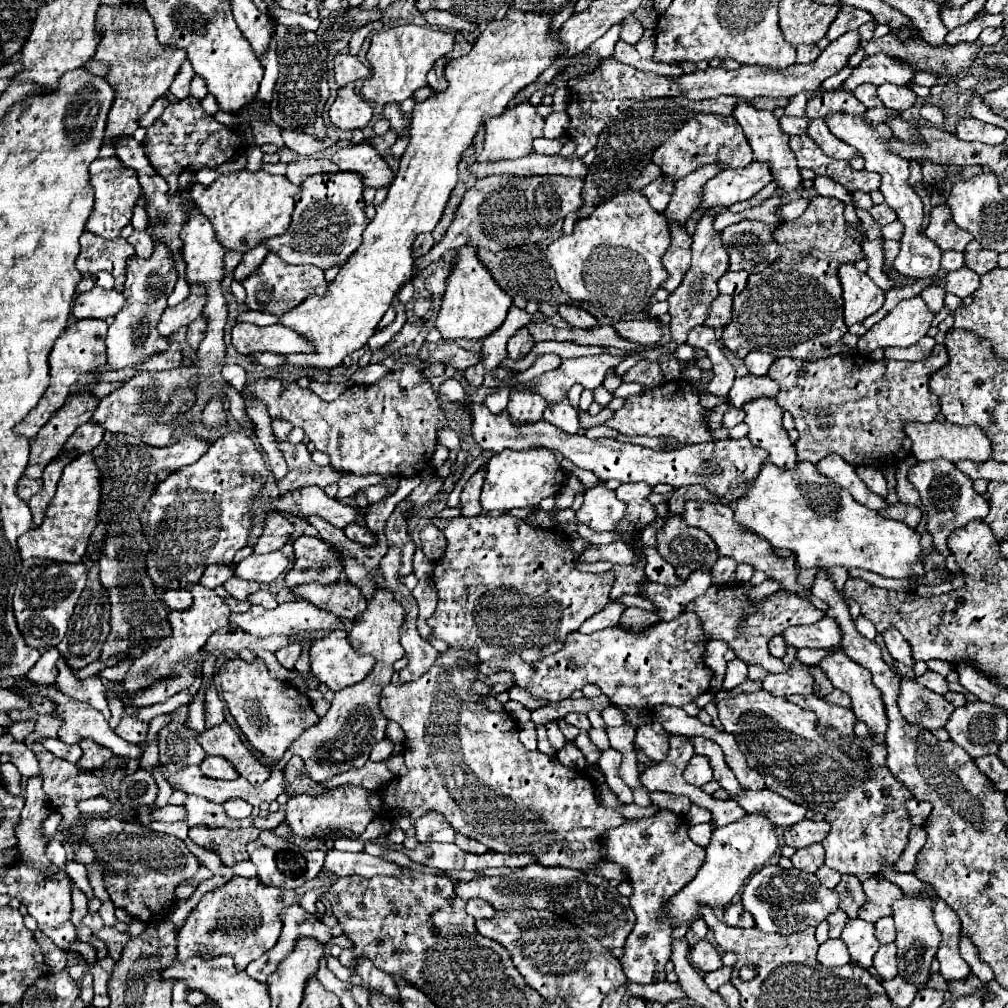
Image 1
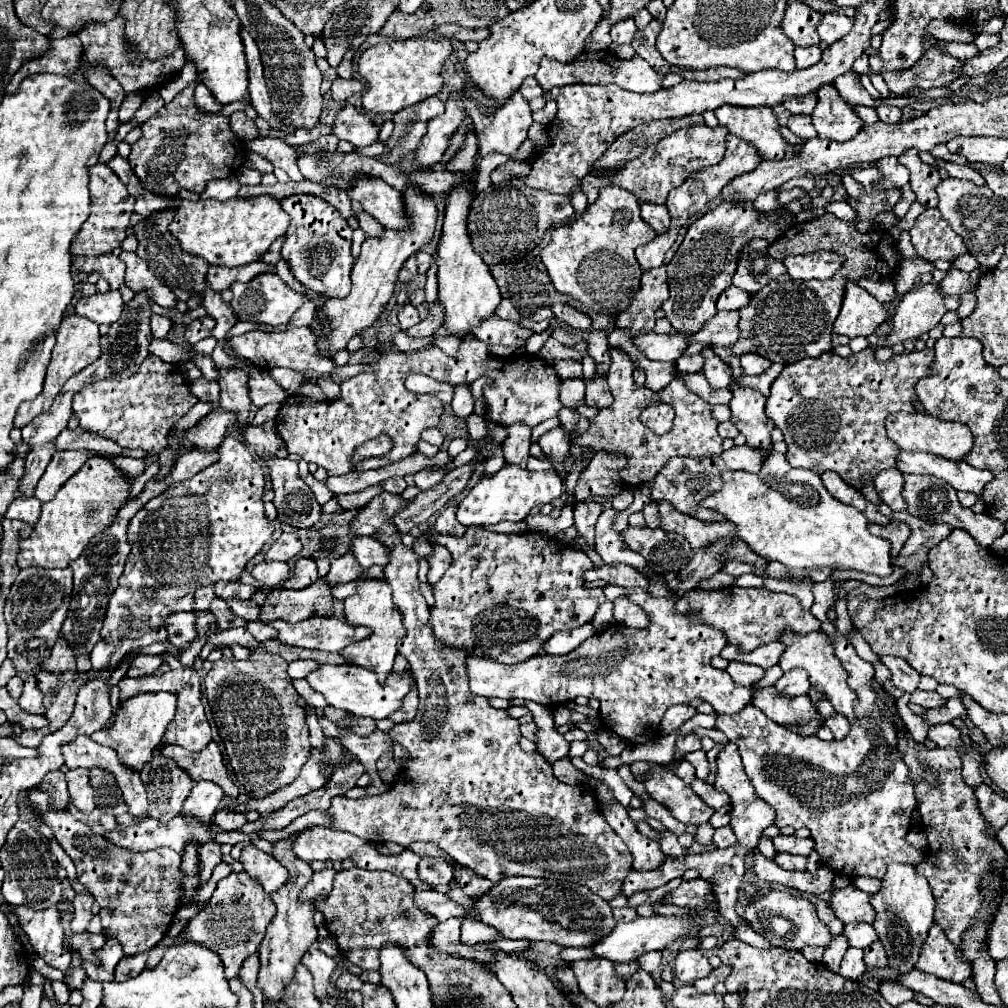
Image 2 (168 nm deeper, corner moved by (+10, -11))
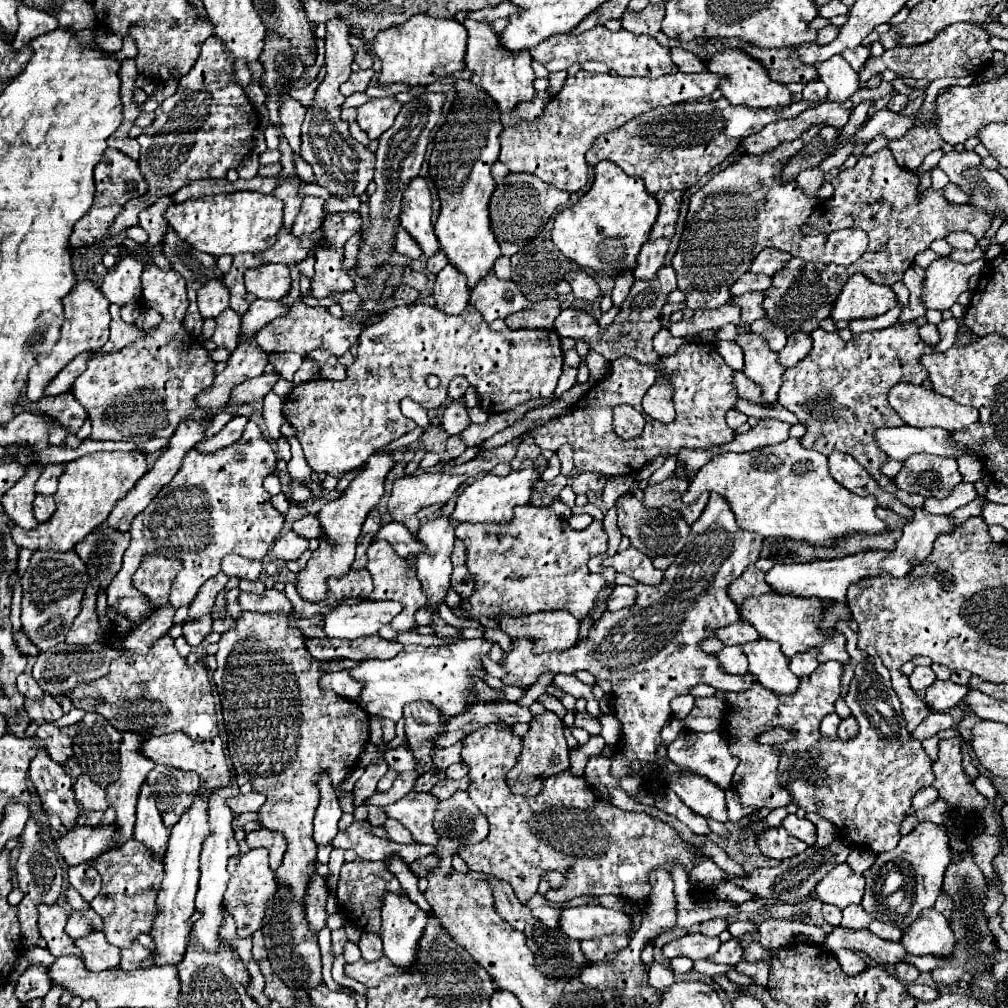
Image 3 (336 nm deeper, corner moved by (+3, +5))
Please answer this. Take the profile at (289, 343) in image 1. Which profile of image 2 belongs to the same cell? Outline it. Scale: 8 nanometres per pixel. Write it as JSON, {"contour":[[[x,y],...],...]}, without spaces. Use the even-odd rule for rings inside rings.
{"contour":[[[288,328],[284,332],[274,332],[274,334],[256,332],[256,330],[246,332],[242,336],[230,338],[230,350],[234,354],[238,354],[240,358],[250,360],[252,364],[256,364],[262,370],[282,366],[282,368],[290,368],[296,372],[316,372],[316,374],[328,376],[336,366],[334,360],[330,360],[318,352],[316,342],[314,342],[314,334],[310,328]]]}

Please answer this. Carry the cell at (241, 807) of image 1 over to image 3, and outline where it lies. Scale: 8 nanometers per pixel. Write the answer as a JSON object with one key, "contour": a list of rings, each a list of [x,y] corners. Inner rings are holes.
{"contour":[[[251,792],[251,794],[237,794],[227,800],[229,808],[237,814],[241,812],[257,812],[265,804],[265,794],[261,792]]]}

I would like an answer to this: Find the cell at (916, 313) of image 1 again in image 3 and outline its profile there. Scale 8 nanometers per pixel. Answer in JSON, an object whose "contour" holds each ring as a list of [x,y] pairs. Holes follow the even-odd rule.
{"contour":[[[937,258],[925,272],[923,302],[933,310],[951,308],[957,298],[969,288],[969,278],[979,276],[985,260],[973,260],[971,264],[961,264],[951,258]]]}

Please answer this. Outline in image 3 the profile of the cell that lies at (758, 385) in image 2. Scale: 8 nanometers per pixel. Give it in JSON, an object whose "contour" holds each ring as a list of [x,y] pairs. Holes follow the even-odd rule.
{"contour":[[[797,332],[797,334],[789,336],[785,348],[779,350],[779,362],[785,368],[791,368],[791,366],[795,366],[797,362],[801,362],[811,352],[811,346],[813,346],[811,334],[799,334]]]}

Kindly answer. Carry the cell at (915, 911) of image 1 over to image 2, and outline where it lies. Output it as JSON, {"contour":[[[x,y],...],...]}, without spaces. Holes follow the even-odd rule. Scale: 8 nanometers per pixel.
{"contour":[[[890,864],[886,876],[882,878],[882,888],[872,896],[870,904],[876,910],[874,928],[886,948],[888,966],[898,968],[898,972],[912,972],[928,930],[934,924],[934,896],[926,878],[918,876],[910,864]]]}

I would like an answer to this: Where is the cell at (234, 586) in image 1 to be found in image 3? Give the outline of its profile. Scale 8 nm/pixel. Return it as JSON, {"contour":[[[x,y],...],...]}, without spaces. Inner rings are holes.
{"contour":[[[229,554],[223,558],[221,570],[227,576],[239,576],[239,578],[247,578],[247,580],[257,580],[261,574],[263,562],[261,560],[249,560],[237,554]]]}

